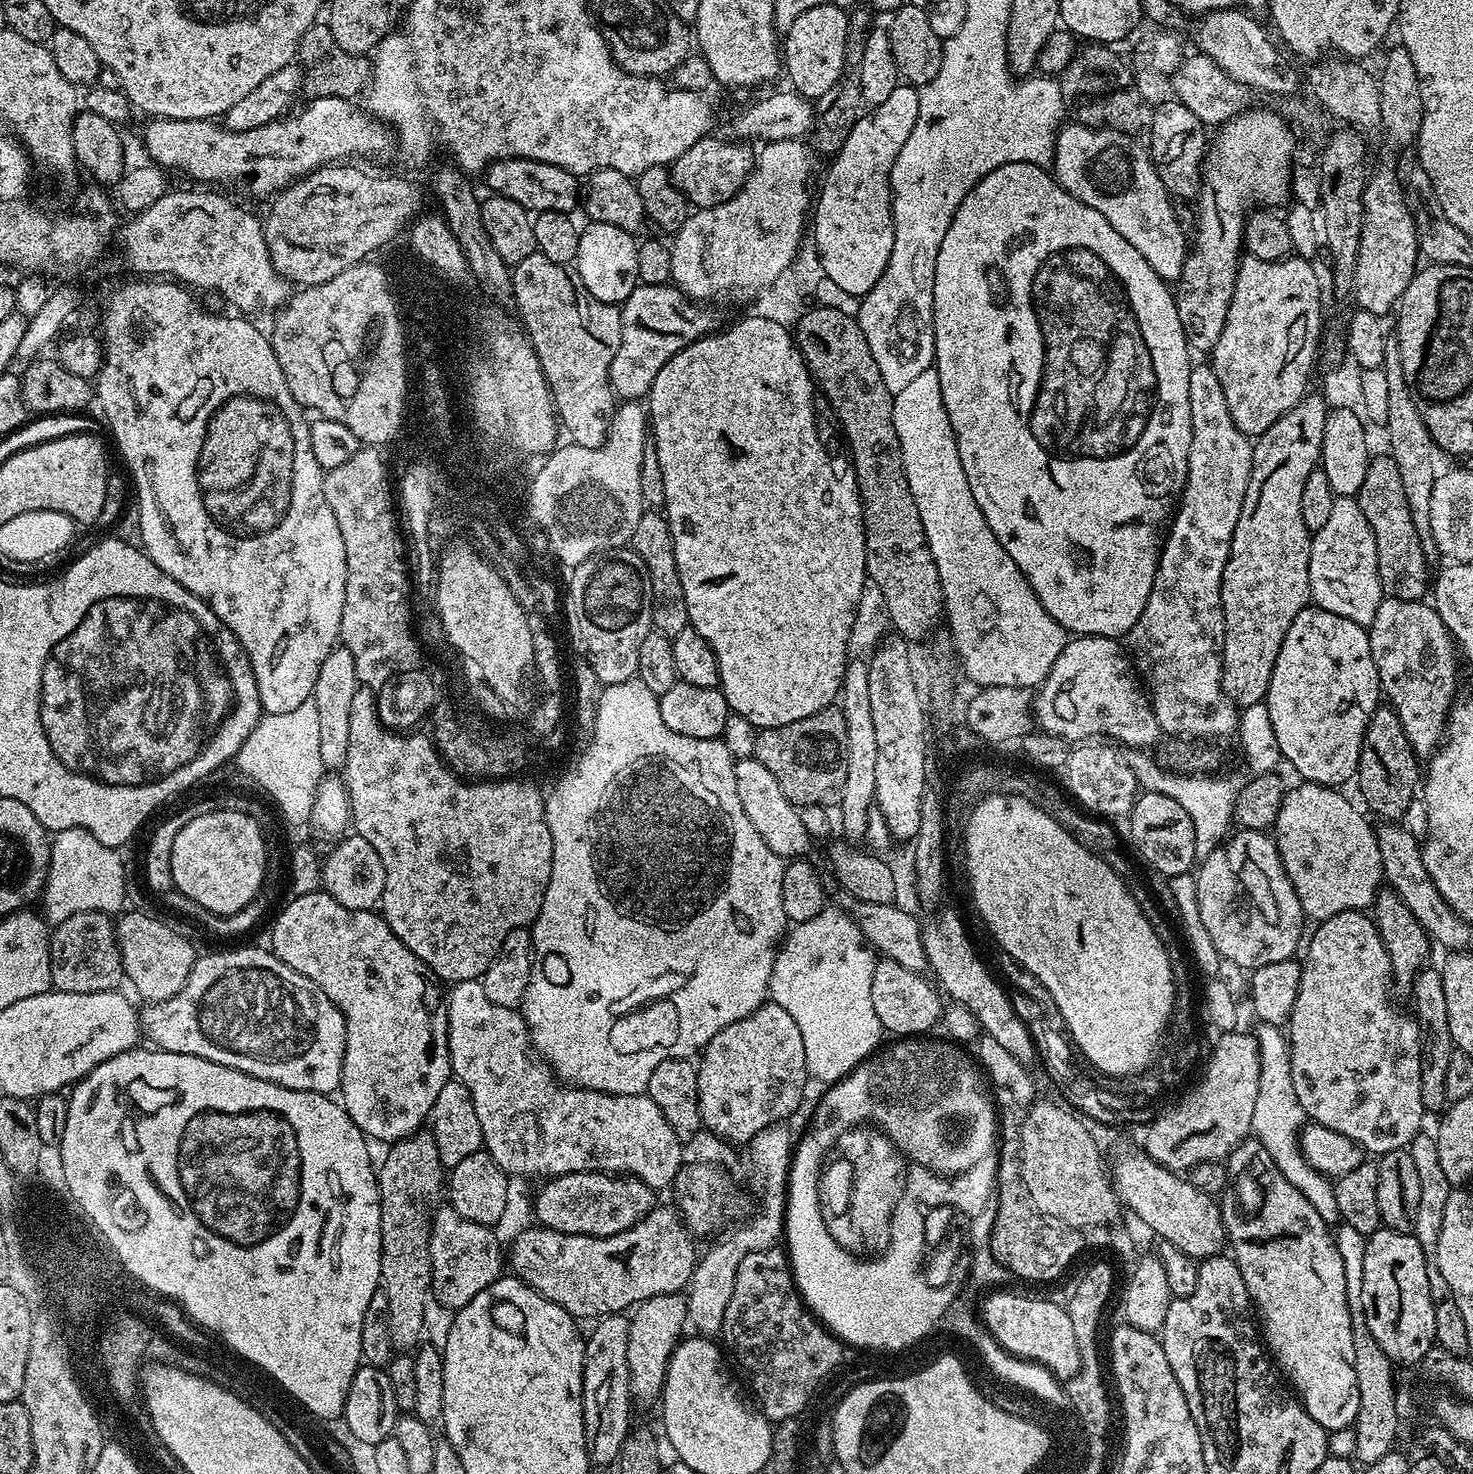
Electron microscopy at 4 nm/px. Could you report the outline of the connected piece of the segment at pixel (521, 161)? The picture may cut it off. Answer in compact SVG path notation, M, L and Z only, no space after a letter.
M511 156L505 160L495 160L488 165L489 193L511 198L518 202L530 214L537 212L566 212L569 214L577 211L582 200L581 181L570 170L562 170L562 166L550 166L550 162L538 162L530 158Z

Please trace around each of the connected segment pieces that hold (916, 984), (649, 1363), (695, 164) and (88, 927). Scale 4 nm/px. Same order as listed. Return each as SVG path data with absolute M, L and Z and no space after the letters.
M887 958L877 959L874 966L874 982L870 986L870 1002L874 1002L874 1014L878 1014L878 1022L885 1033L893 1032L893 1037L896 1038L916 1038L921 1034L931 1033L928 1031L935 1024L937 1026L941 1023L941 993L938 991L937 985L931 979L928 981L926 976L912 969L907 969L896 961Z
M683 1295L655 1296L642 1300L631 1309L628 1322L626 1362L630 1370L630 1390L637 1405L652 1404L661 1399L664 1379L676 1345L685 1335L684 1324L689 1323L688 1301Z
M716 134L703 136L670 166L674 186L685 196L693 209L713 208L734 198L734 194L740 192L740 187L752 173L754 152L748 149L751 147L747 143L727 139L719 140Z
M83 912L55 925L49 942L51 987L70 994L95 994L119 989L125 979L120 947L116 941L116 925L107 912Z

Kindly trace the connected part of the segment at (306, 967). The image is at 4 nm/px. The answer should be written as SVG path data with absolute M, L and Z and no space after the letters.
M323 890L301 896L293 895L291 899L292 901L277 914L276 921L272 924L272 945L270 948L276 957L286 966L290 966L290 970L298 970L298 974L310 978L310 982L317 984L326 994L326 998L330 998L330 1002L334 1002L334 1006L338 1006L338 1010L344 1016L346 1050L344 1051L342 1078L338 1089L339 1095L344 1095L342 1097L343 1106L365 1137L371 1138L373 1141L375 1141L374 1139L388 1140L387 1142L405 1140L408 1136L413 1136L415 1132L421 1131L425 1127L426 1121L432 1115L434 1102L438 1102L438 1093L442 1091L442 1086L446 1086L446 1082L453 1079L450 1046L448 1045L448 1005L442 992L440 996L441 985L426 966L426 962L422 962L422 958L413 954L396 937L394 930L390 930L383 915L372 910L363 912L342 906L342 902L338 902L329 892Z

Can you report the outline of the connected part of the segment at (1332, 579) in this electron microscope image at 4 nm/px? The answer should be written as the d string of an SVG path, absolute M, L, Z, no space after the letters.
M1337 496L1328 521L1324 523L1322 530L1311 533L1311 537L1311 603L1322 610L1330 610L1330 614L1350 618L1350 622L1355 624L1365 626L1372 624L1374 614L1378 614L1378 606L1384 596L1384 591L1378 578L1378 550L1374 546L1374 530L1370 530L1370 522L1366 522L1366 514L1362 514L1359 499L1354 496Z

